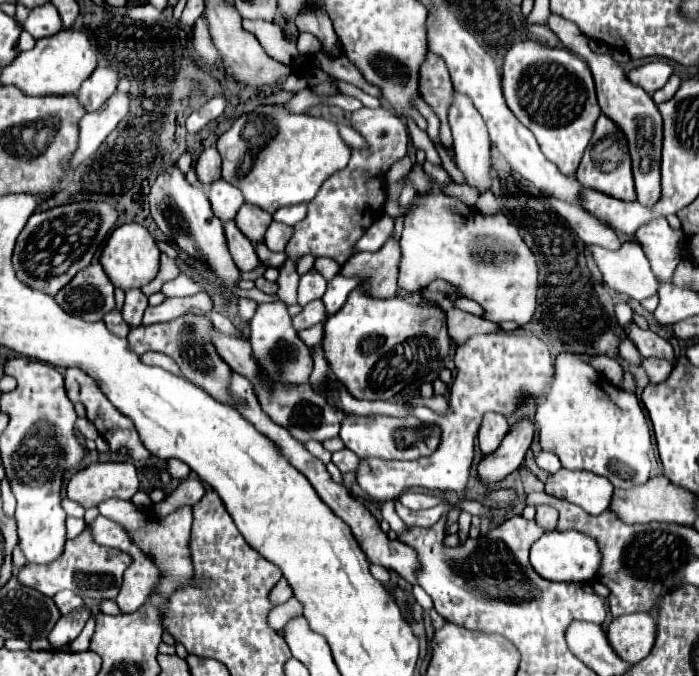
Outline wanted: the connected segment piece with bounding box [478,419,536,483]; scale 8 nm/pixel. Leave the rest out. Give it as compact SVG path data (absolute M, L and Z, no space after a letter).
M522 419L516 425L512 425L510 431L506 433L502 445L480 461L478 475L482 477L482 481L500 483L506 475L516 471L520 467L520 463L524 461L526 451L532 445L534 433L536 433L536 427L528 419Z

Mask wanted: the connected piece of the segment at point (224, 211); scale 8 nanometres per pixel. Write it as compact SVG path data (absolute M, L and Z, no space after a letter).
M218 179L210 185L210 191L208 191L208 199L214 207L214 215L220 219L220 221L226 221L226 219L234 219L240 205L244 203L244 197L242 197L242 191L234 185L230 185L228 181L224 179Z

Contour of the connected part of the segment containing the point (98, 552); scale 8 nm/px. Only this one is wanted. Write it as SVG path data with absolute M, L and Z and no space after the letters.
M84 529L78 537L68 539L66 549L58 561L52 561L50 565L26 565L22 573L18 573L18 581L26 587L34 587L46 597L54 597L62 589L70 589L76 595L84 599L112 599L116 601L120 587L122 587L122 575L130 567L132 557L118 549L106 549L100 545L94 545L90 531Z

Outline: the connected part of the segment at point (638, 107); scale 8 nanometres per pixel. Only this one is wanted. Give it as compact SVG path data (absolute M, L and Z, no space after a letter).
M550 13L548 17L548 27L556 34L562 45L582 57L594 77L596 83L596 93L598 93L598 103L602 107L602 113L608 113L612 121L618 123L618 127L626 133L628 137L628 147L632 155L632 171L634 171L634 181L636 181L636 195L638 201L644 205L652 205L658 199L658 185L660 185L660 151L662 151L662 117L658 113L658 107L654 105L652 97L638 85L634 85L622 65L614 59L614 49L608 53L594 53L588 47L588 39L572 23L563 17L558 17L556 13Z

